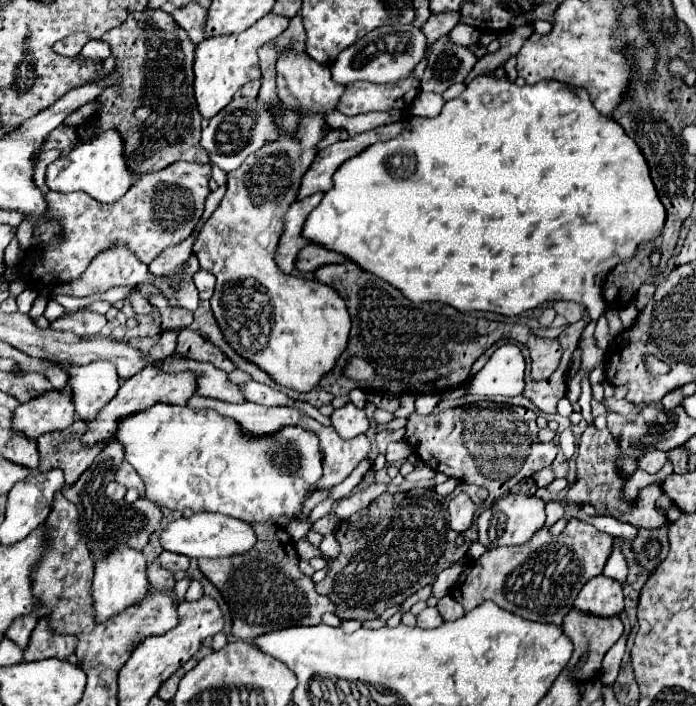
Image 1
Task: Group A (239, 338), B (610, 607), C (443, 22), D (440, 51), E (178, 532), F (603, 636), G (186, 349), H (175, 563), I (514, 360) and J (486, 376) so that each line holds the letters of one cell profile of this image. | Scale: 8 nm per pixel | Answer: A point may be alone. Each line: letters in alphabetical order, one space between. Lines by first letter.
A
B
C
D
E
F
G
H
I J

